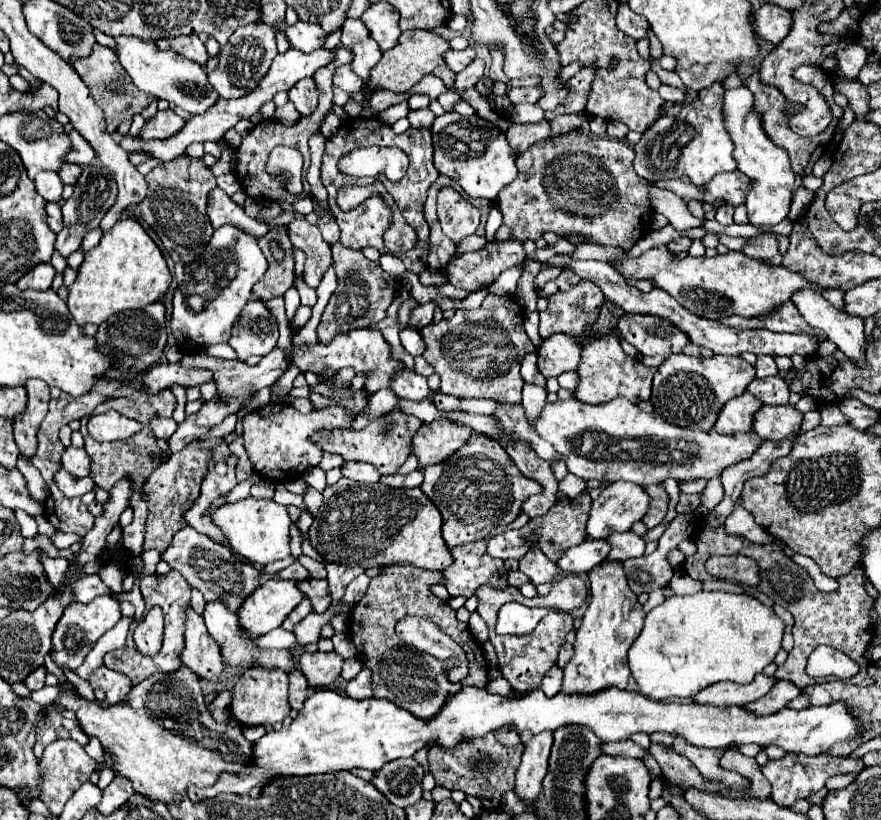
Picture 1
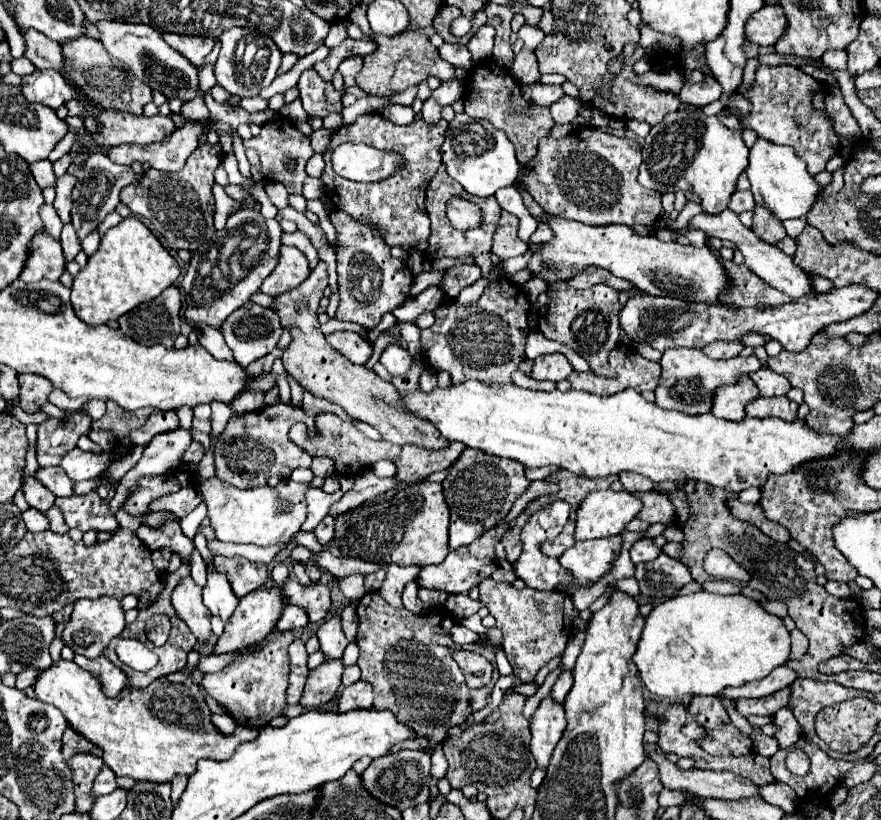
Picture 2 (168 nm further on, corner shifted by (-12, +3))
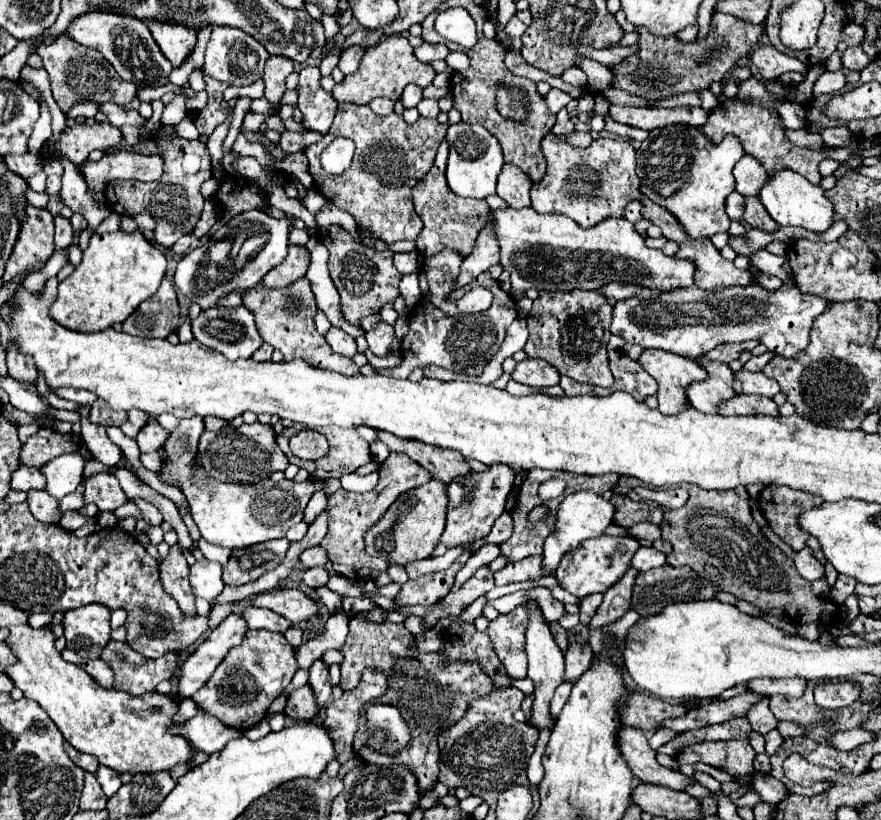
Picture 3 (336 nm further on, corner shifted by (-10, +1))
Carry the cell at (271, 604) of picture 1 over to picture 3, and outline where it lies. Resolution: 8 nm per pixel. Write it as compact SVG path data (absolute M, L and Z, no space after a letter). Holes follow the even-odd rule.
M230 614L218 628L214 628L196 652L180 666L176 696L180 700L190 698L200 686L204 686L212 676L212 670L222 662L224 654L228 654L228 650L236 646L246 632L248 628L244 628L244 618L240 618L240 614Z

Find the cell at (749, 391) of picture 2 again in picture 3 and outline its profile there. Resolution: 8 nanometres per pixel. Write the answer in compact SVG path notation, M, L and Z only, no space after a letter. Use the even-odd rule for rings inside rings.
M704 356L694 358L694 360L706 370L708 378L702 382L692 382L686 388L686 398L688 398L690 406L694 406L696 410L700 410L704 414L714 414L716 406L722 400L736 396L736 392L732 390L734 374L728 368L728 364L712 362L712 360L706 360Z

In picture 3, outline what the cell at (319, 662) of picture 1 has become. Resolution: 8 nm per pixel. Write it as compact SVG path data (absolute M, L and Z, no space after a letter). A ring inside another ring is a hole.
M302 686L294 690L286 700L284 714L288 714L288 718L292 720L312 720L316 712L318 708L316 708L316 700L310 686Z

